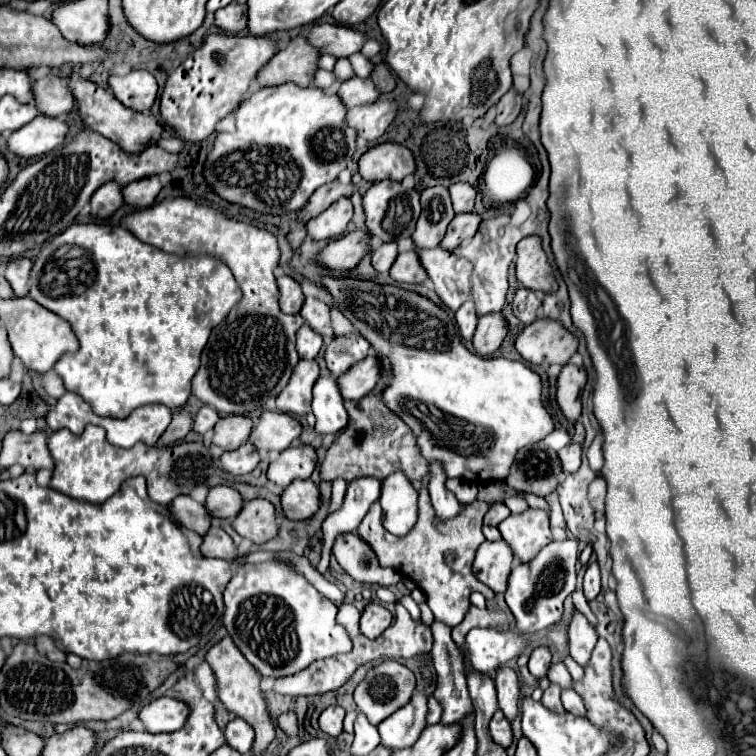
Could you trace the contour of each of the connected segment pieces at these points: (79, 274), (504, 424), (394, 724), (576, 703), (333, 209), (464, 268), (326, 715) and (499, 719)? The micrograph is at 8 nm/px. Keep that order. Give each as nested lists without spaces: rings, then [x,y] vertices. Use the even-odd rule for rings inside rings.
[[[72,224],[62,234],[50,238],[50,242],[44,242],[42,252],[34,260],[32,274],[30,274],[30,298],[36,300],[40,306],[48,308],[50,312],[62,316],[66,322],[70,322],[72,332],[76,334],[76,338],[80,342],[80,350],[74,354],[64,354],[58,360],[58,364],[54,366],[54,370],[64,380],[66,390],[82,396],[96,414],[110,416],[110,418],[126,418],[134,408],[144,406],[144,404],[162,404],[162,406],[168,406],[170,410],[182,408],[190,396],[190,382],[192,382],[192,376],[198,372],[200,352],[206,346],[212,328],[216,328],[222,322],[222,318],[226,318],[226,314],[240,300],[240,296],[242,296],[242,292],[240,292],[236,280],[234,280],[230,268],[222,260],[212,258],[212,256],[180,258],[174,254],[166,254],[150,244],[140,242],[124,226],[110,226],[110,224]]]
[[[326,274],[326,276],[322,276],[322,284],[328,288],[328,292],[332,294],[334,302],[338,302],[338,310],[354,324],[356,332],[362,334],[370,342],[370,346],[378,352],[378,358],[380,358],[380,362],[384,366],[384,372],[386,372],[386,366],[388,366],[390,382],[382,390],[382,402],[410,426],[410,430],[416,436],[416,444],[420,448],[420,454],[428,462],[438,462],[448,478],[464,478],[464,480],[470,480],[470,482],[506,480],[510,464],[514,462],[514,454],[522,446],[540,442],[544,436],[548,436],[554,430],[554,422],[552,422],[550,414],[546,412],[546,408],[542,406],[542,398],[540,398],[542,396],[542,382],[540,382],[540,376],[536,372],[532,372],[528,366],[524,366],[522,362],[514,362],[514,360],[508,360],[508,358],[482,358],[478,354],[468,352],[468,348],[460,340],[458,328],[456,328],[456,322],[454,322],[454,314],[450,310],[440,308],[438,304],[434,304],[432,300],[428,300],[428,298],[416,294],[416,292],[410,292],[410,290],[404,290],[404,288],[398,288],[398,286],[376,284],[372,280],[360,280],[360,278],[352,278],[352,276],[330,276],[330,274]]]
[[[432,680],[428,686],[422,690],[414,690],[410,702],[396,710],[386,722],[378,724],[380,736],[382,736],[382,746],[400,750],[408,748],[416,742],[416,738],[422,734],[426,728],[426,712],[428,712],[428,698],[436,690],[436,680]]]
[[[572,688],[562,690],[562,704],[566,708],[566,712],[572,712],[576,716],[584,716],[584,702],[580,698],[580,694],[576,694]]]
[[[338,198],[336,202],[330,204],[330,208],[326,208],[318,218],[310,220],[306,224],[306,232],[308,236],[312,236],[314,240],[330,240],[330,238],[338,238],[344,234],[348,222],[352,220],[352,202],[350,198]]]
[[[440,246],[416,252],[422,256],[422,266],[434,282],[436,294],[450,310],[458,310],[458,306],[462,306],[462,302],[470,296],[470,262],[442,250]]]
[[[328,706],[320,714],[320,728],[328,736],[338,736],[338,734],[342,734],[342,720],[344,720],[344,708],[342,706]]]
[[[496,710],[492,716],[490,736],[502,748],[508,748],[512,744],[512,728],[510,728],[510,722],[506,720],[506,716],[502,714],[502,710]]]

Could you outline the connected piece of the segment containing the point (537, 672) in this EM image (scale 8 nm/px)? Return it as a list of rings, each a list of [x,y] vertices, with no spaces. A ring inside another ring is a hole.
[[[538,646],[538,648],[534,648],[532,654],[530,654],[528,668],[530,668],[530,672],[532,672],[536,678],[542,678],[542,676],[546,676],[546,672],[548,672],[550,660],[552,660],[550,648],[548,648],[548,646]]]

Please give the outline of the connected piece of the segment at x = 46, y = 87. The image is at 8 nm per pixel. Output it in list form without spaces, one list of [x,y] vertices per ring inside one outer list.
[[[54,74],[36,80],[32,84],[32,94],[34,94],[34,104],[38,112],[52,118],[68,114],[72,108],[76,108],[74,96],[70,94],[66,80]]]

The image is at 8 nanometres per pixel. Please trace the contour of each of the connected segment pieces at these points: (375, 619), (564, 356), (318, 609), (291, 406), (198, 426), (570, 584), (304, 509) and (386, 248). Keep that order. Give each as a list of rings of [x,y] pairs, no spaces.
[[[368,602],[362,610],[360,630],[368,638],[378,638],[392,622],[392,614],[378,602]]]
[[[548,318],[532,322],[516,338],[518,354],[534,366],[544,362],[564,366],[568,364],[576,348],[576,336],[572,336],[560,322]]]
[[[284,562],[240,566],[226,586],[224,604],[230,638],[262,676],[290,676],[314,660],[352,650],[348,632],[336,622],[338,608]]]
[[[300,360],[298,366],[294,368],[294,374],[288,386],[276,398],[278,410],[284,414],[296,414],[296,416],[310,414],[312,388],[318,376],[320,376],[320,368],[314,360]]]
[[[202,406],[202,408],[198,410],[198,414],[194,416],[192,430],[194,430],[196,434],[204,434],[204,432],[212,430],[214,424],[216,424],[218,420],[220,420],[220,416],[218,416],[218,412],[216,412],[214,408],[210,408],[210,406]]]
[[[568,538],[564,542],[550,542],[528,564],[516,562],[504,598],[510,612],[514,614],[516,628],[520,634],[536,634],[560,622],[564,598],[570,596],[576,588],[576,572],[574,572],[576,556],[578,556],[578,540]]]
[[[294,480],[282,492],[282,510],[288,520],[306,520],[320,506],[320,492],[312,480]]]
[[[384,242],[380,248],[376,248],[372,252],[372,266],[378,270],[378,272],[388,272],[394,264],[398,256],[398,250],[396,250],[396,242]]]

